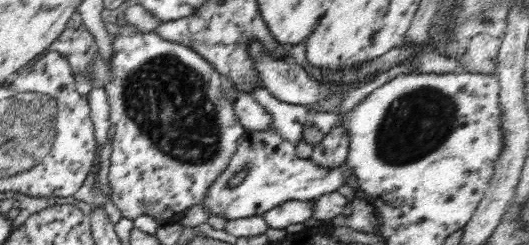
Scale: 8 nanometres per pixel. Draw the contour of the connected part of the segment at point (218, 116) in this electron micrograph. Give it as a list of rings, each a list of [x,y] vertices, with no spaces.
[[[126,23],[119,26],[117,35],[110,39],[110,53],[112,54],[107,64],[107,81],[105,81],[102,88],[107,97],[109,123],[111,129],[113,129],[111,154],[109,157],[109,184],[113,189],[111,200],[123,214],[123,218],[134,220],[141,215],[147,215],[162,223],[174,215],[186,212],[187,209],[201,203],[201,199],[207,197],[209,185],[215,183],[217,175],[221,175],[221,171],[225,171],[230,155],[234,154],[236,143],[243,138],[245,129],[236,118],[232,107],[228,104],[230,101],[226,99],[226,95],[222,91],[222,76],[213,65],[203,59],[196,51],[193,51],[192,48],[163,39],[156,31],[143,32],[137,26]]]

